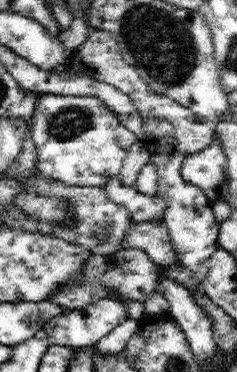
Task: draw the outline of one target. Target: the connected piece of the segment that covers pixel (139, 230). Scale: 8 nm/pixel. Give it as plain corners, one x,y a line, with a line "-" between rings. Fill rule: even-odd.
131,222
127,236
123,236
121,248
143,249
158,264
173,264
177,261
168,230
160,222

